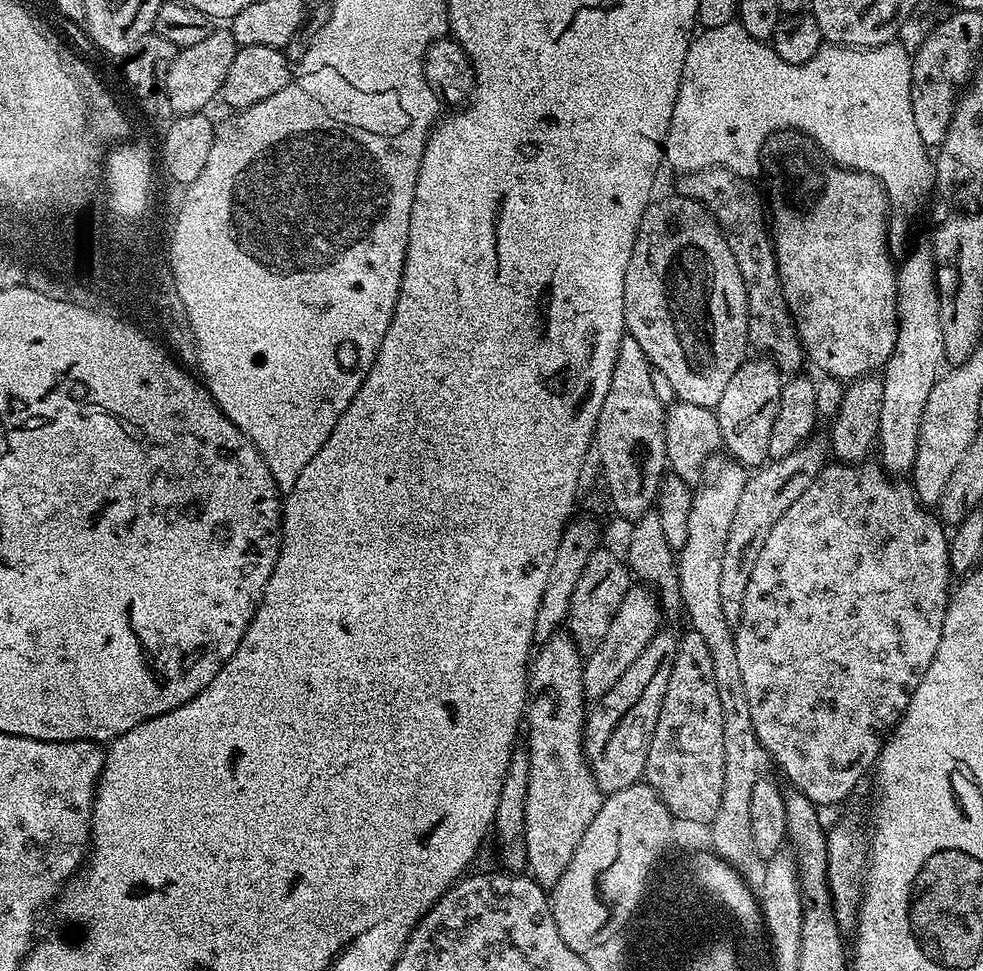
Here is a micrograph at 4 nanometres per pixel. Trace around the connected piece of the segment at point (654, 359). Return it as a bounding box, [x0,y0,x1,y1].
[624,194,749,410]

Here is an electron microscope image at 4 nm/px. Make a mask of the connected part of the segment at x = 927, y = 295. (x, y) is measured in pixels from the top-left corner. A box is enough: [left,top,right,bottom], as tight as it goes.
[878,256,944,478]

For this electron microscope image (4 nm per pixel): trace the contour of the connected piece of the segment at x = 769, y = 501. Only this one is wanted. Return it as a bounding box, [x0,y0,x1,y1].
[718,434,830,630]

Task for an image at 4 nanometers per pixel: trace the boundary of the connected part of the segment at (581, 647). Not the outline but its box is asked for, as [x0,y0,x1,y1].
[566,546,634,658]

